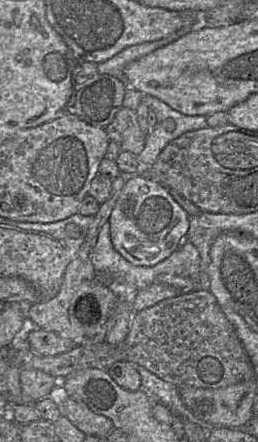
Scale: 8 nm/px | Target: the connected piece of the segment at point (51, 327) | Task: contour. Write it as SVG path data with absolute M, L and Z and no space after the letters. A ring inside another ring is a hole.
M121 173L112 181L108 199L100 204L83 245L75 259L66 268L59 293L52 299L40 300L27 308L27 317L37 328L56 332L61 337L72 340L76 346L90 346L106 341L107 323L121 298L121 292L114 287L114 283L104 282L98 278L91 254L102 226L109 221L126 179L127 176Z

